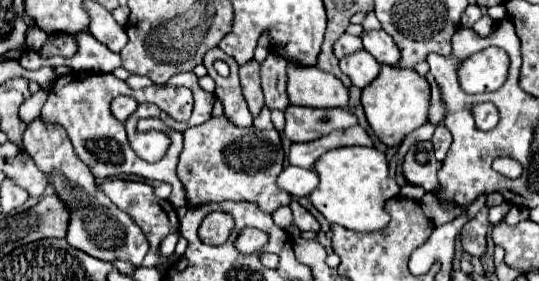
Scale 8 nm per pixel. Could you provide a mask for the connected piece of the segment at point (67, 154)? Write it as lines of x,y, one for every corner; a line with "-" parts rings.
34,120
28,124
24,136
22,136
24,150
32,156
36,166
50,178
50,186
54,188
54,194
62,198
62,202
70,210
70,226
66,230
66,242
98,260
128,260
132,264
140,264
150,250
146,236
142,228
138,228
130,214
122,212
96,184
96,178
92,176
90,168
80,162
80,158
74,154
72,142
62,132
62,126
44,124
42,120

